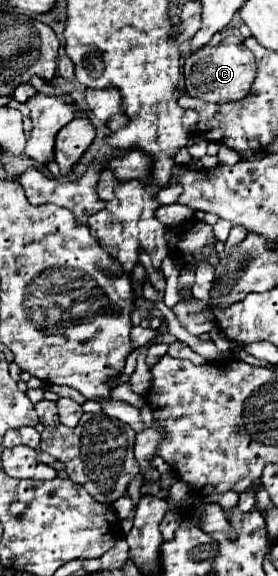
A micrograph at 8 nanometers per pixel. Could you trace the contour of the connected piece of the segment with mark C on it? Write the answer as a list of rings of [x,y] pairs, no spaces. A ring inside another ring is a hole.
[[[230,35],[224,37],[218,47],[204,47],[192,53],[184,65],[186,93],[210,103],[228,103],[244,99],[250,93],[252,81],[256,77],[256,61],[252,53],[244,47],[242,39]]]

